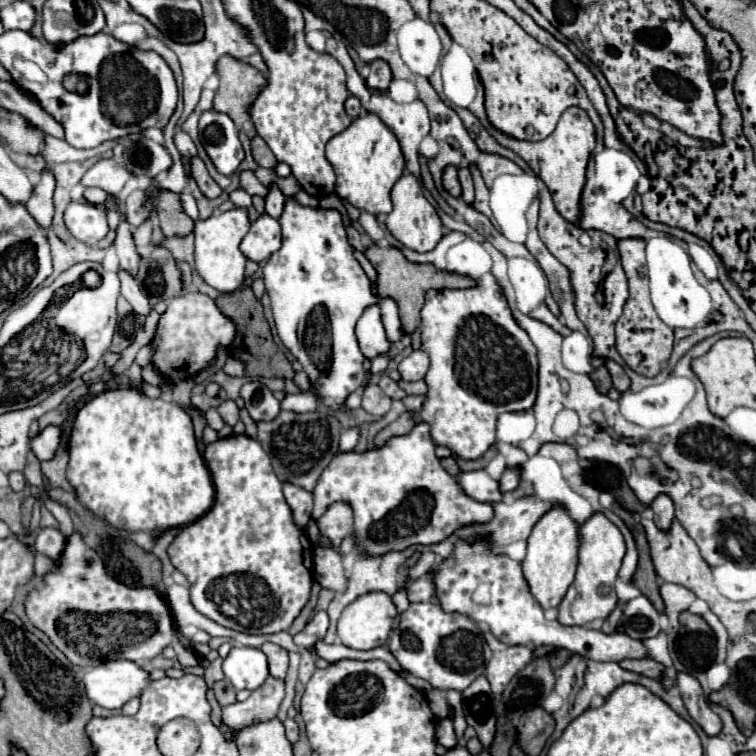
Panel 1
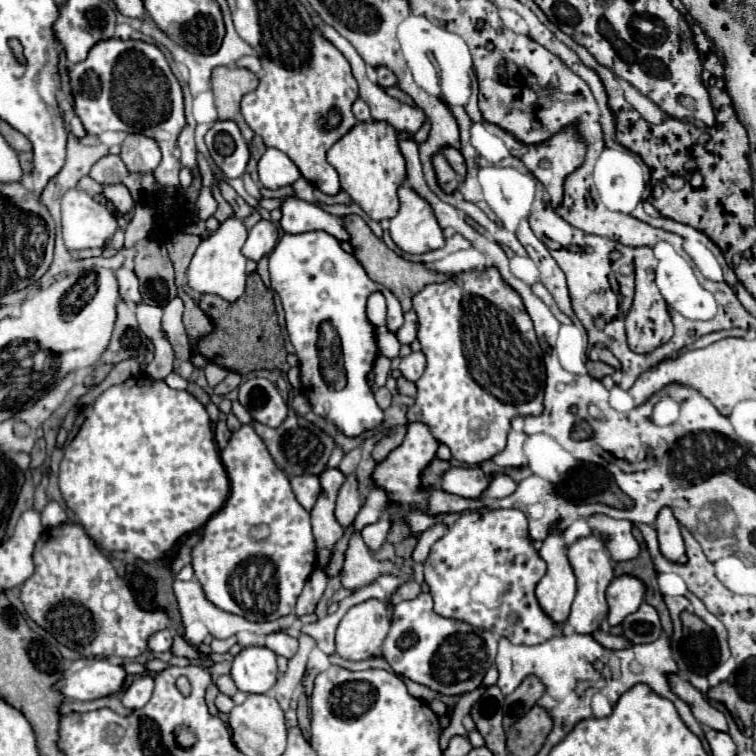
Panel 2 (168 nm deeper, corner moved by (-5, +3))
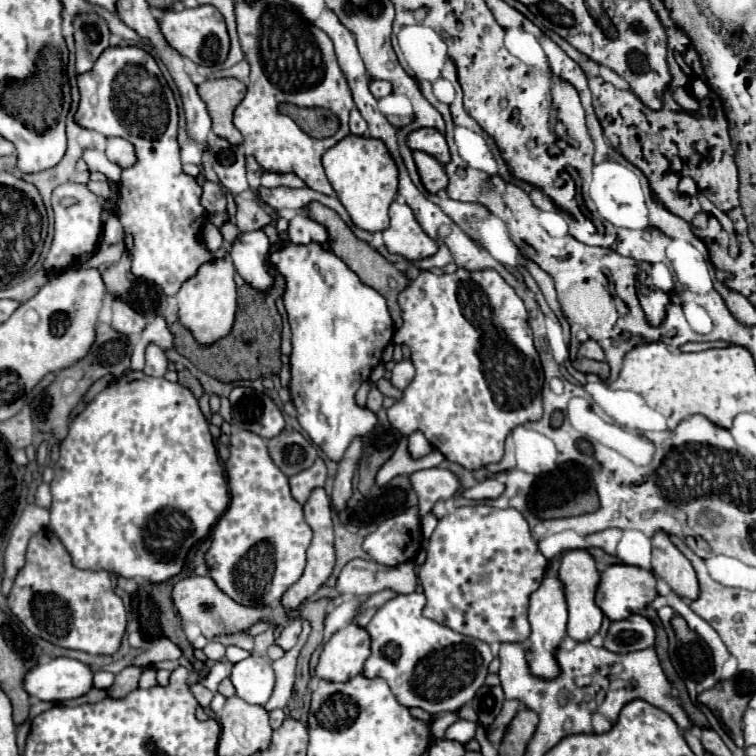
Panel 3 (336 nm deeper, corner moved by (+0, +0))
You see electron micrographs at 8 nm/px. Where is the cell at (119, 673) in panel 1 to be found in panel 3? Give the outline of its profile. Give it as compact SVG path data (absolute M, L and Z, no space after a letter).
M57 657L47 663L37 663L23 677L23 687L29 697L39 701L67 701L91 691L93 671L67 657Z

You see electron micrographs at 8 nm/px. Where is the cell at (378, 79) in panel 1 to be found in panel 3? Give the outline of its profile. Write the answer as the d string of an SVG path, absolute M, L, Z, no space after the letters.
M371 79L369 81L369 89L373 93L375 99L381 99L381 97L387 97L391 93L391 83L389 81L377 81L377 79Z

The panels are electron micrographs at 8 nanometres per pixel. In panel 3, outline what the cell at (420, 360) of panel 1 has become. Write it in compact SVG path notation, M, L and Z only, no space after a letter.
M401 361L401 363L397 363L397 365L393 367L391 373L393 373L393 377L391 377L393 387L405 389L405 387L411 383L411 379L415 377L415 367L413 367L411 361Z

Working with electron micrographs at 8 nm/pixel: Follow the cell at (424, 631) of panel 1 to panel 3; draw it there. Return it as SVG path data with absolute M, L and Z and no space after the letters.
M409 593L397 595L377 609L373 619L365 625L371 637L371 655L361 675L367 679L385 679L395 699L407 709L419 707L431 715L457 711L467 705L485 683L493 653L487 643L455 633L423 617L423 607L425 595Z

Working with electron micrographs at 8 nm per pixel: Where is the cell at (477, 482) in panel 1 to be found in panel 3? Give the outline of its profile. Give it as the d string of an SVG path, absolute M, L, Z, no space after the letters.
M441 467L415 471L409 475L409 483L419 497L421 515L429 513L439 499L445 499L445 501L453 499L453 495L459 489L457 477L449 469L441 469Z

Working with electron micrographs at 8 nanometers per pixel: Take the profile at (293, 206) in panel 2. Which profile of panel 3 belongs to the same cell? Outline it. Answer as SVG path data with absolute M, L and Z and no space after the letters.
M297 215L289 221L289 241L297 245L307 245L307 243L325 243L327 241L327 231L321 227L317 221L309 219L307 215Z

